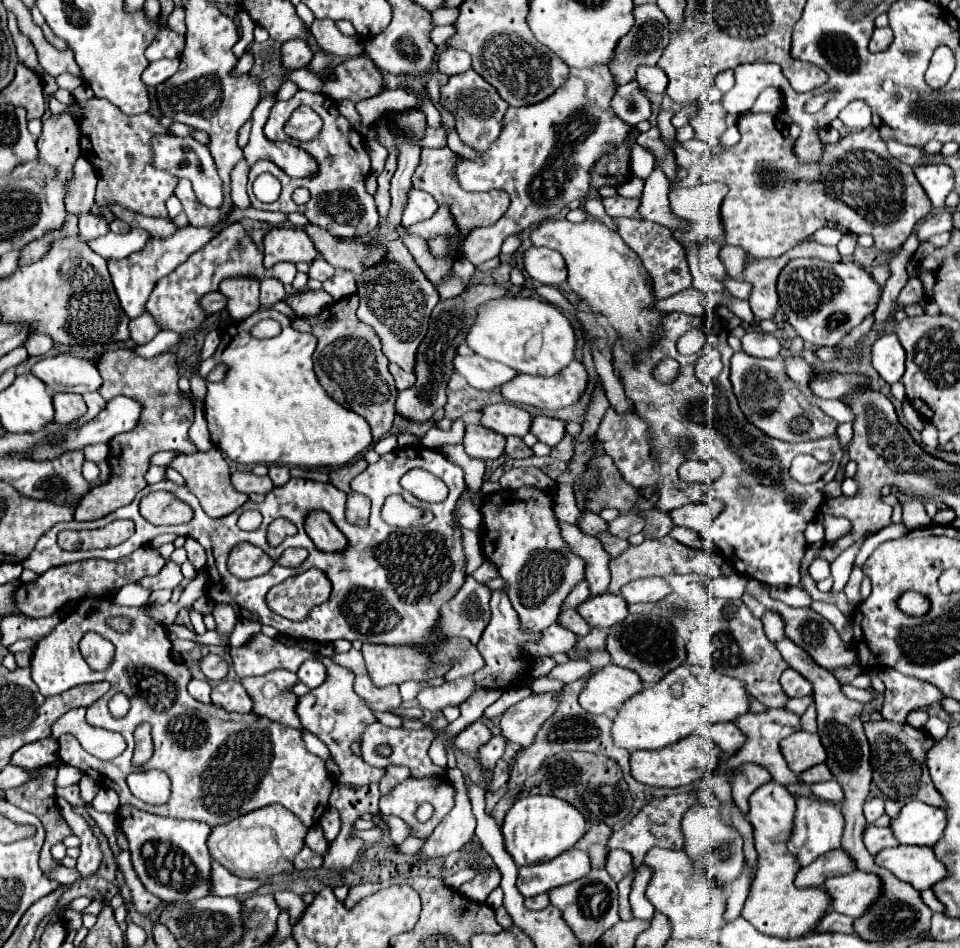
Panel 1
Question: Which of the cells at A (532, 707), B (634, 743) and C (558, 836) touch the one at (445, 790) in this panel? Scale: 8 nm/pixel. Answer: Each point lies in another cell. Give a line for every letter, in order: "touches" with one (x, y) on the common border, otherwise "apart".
A: apart
B: apart
C: apart

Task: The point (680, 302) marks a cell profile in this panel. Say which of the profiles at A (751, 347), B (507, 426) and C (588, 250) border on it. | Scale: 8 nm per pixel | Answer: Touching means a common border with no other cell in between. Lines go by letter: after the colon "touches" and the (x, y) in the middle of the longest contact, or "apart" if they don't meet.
A: apart
B: apart
C: touches (656, 310)

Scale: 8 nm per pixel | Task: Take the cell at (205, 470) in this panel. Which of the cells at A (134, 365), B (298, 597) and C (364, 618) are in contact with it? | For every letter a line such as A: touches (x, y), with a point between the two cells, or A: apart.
A: touches (187, 454)
B: apart
C: touches (205, 511)

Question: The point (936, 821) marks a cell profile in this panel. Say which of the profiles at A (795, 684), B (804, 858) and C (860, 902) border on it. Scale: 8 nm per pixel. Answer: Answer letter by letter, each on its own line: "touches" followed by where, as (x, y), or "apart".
A: apart
B: apart
C: apart

